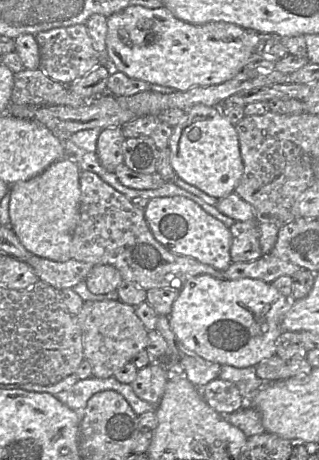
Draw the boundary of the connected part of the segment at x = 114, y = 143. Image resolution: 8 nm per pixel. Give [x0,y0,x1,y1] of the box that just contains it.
[96,127,125,173]

